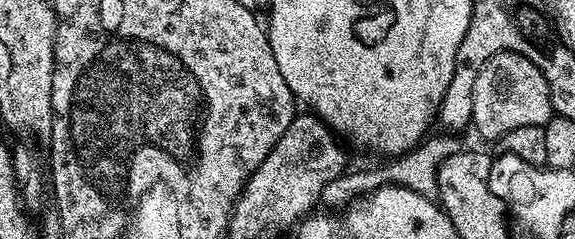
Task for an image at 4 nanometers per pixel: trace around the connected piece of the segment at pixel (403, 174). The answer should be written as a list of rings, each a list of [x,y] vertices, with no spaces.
[[[431,135],[429,138],[423,139],[417,148],[391,159],[389,162],[383,163],[386,165],[383,168],[376,169],[375,172],[353,172],[353,170],[350,170],[336,177],[332,182],[328,182],[328,186],[324,186],[321,203],[323,205],[331,204],[331,206],[326,206],[334,210],[341,209],[343,206],[349,204],[351,200],[357,200],[359,196],[373,192],[383,182],[400,184],[404,188],[410,188],[413,192],[420,193],[422,196],[433,197],[439,191],[438,167],[453,152],[459,151],[460,148],[460,144],[454,141],[457,139],[453,135],[441,135]]]

